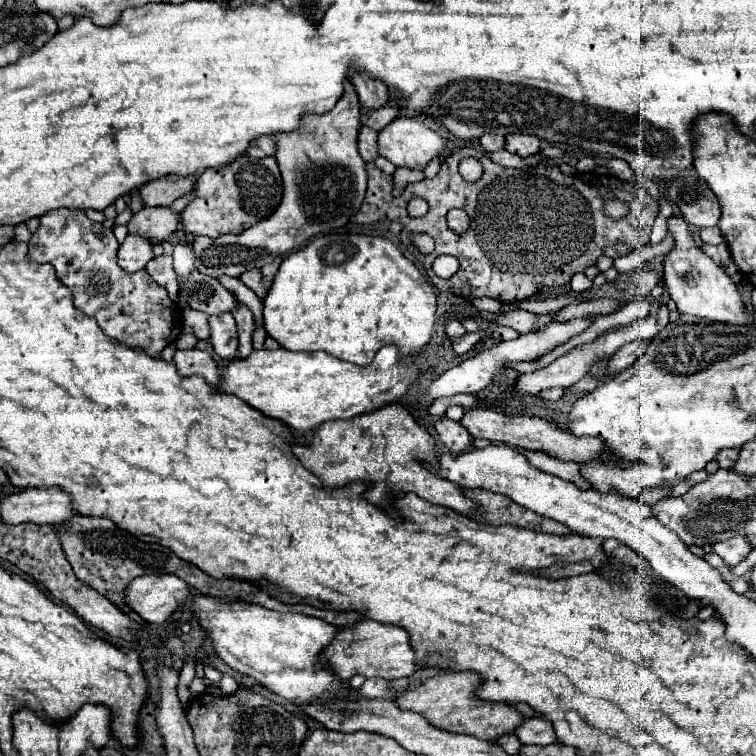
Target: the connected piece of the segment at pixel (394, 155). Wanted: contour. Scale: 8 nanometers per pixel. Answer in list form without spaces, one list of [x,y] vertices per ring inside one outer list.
[[[399,117],[379,131],[379,155],[397,167],[425,169],[427,163],[445,153],[445,139],[411,117]]]

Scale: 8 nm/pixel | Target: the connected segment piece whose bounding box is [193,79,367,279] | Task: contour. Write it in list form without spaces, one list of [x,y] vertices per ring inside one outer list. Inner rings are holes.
[[[345,79],[345,93],[337,101],[337,105],[319,115],[319,113],[305,113],[301,117],[299,129],[291,133],[277,133],[275,143],[275,159],[279,163],[281,175],[283,175],[283,199],[279,207],[267,217],[261,219],[257,225],[253,225],[249,231],[241,235],[221,235],[215,241],[209,237],[195,237],[193,239],[193,253],[195,253],[195,267],[199,273],[209,275],[209,277],[241,277],[249,269],[261,269],[269,261],[273,261],[279,255],[287,255],[295,247],[305,245],[311,237],[327,233],[335,227],[343,227],[361,207],[365,189],[367,189],[367,171],[365,171],[365,161],[361,159],[357,151],[357,133],[359,133],[359,99],[353,89],[353,83]]]

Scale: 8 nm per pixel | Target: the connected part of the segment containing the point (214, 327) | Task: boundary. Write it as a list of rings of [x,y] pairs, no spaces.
[[[231,313],[213,315],[209,319],[211,325],[211,343],[219,357],[235,359],[237,357],[237,327]]]

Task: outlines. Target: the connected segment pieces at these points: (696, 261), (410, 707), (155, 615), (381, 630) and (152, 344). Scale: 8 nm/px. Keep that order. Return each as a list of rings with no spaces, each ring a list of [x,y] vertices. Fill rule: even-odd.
[[[673,215],[667,221],[667,231],[673,235],[675,247],[663,259],[663,285],[669,297],[677,303],[679,313],[689,313],[711,321],[751,327],[753,319],[747,317],[747,307],[741,299],[737,285],[731,281],[729,275],[725,275],[721,265],[717,265],[709,255],[701,251],[701,247],[695,243],[689,231],[689,223],[683,217]]]
[[[471,671],[463,673],[439,673],[427,681],[423,681],[415,689],[407,689],[395,699],[395,705],[405,711],[421,713],[433,727],[449,731],[449,733],[465,733],[477,739],[497,739],[505,733],[513,733],[515,727],[523,721],[523,715],[505,703],[487,703],[475,697],[475,689],[481,685],[479,675]]]
[[[145,575],[125,589],[127,605],[147,623],[163,623],[189,597],[189,587],[177,575]]]
[[[361,619],[351,627],[339,627],[335,639],[321,653],[321,665],[331,669],[341,681],[349,681],[353,675],[383,677],[387,681],[409,677],[415,673],[415,651],[409,645],[409,635],[401,627],[381,625],[371,619]]]
[[[59,209],[43,215],[37,233],[29,239],[29,261],[51,263],[57,279],[71,291],[73,305],[93,317],[107,337],[143,349],[149,357],[159,357],[181,335],[183,309],[145,271],[123,271],[117,265],[117,251],[119,243],[113,229],[93,223],[77,209]]]

